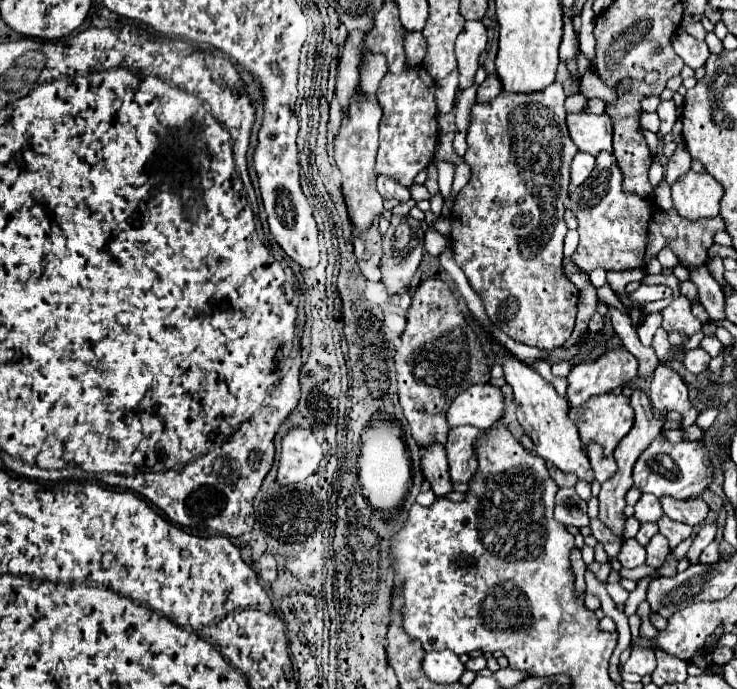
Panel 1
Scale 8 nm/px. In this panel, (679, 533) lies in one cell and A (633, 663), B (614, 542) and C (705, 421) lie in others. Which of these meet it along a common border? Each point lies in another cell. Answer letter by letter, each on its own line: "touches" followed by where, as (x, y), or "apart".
A: apart
B: apart
C: apart

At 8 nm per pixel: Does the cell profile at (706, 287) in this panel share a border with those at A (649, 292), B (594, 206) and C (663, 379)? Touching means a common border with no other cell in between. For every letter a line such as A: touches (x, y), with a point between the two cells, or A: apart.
A: apart
B: touches (696, 268)
C: apart

